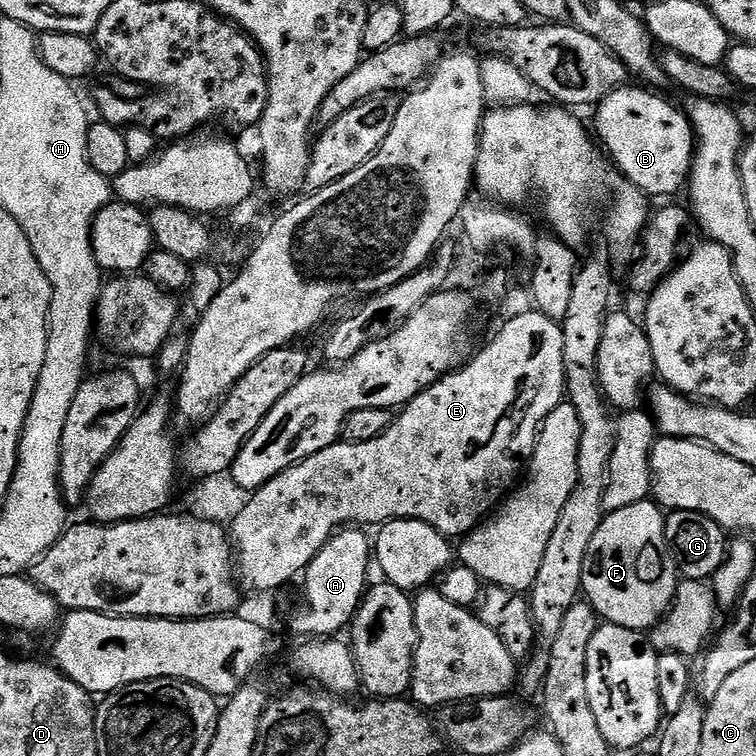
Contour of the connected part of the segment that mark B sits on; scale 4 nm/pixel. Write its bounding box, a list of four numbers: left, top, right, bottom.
[594,86,694,198]

